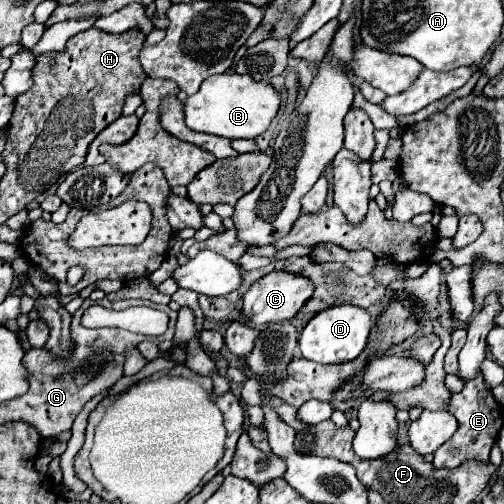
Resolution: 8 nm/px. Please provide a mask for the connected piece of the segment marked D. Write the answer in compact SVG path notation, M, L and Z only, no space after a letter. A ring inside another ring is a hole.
M338 304L318 312L314 318L308 320L308 324L300 334L298 346L306 360L320 364L340 364L354 360L364 350L370 330L372 330L372 318L364 308L352 304Z

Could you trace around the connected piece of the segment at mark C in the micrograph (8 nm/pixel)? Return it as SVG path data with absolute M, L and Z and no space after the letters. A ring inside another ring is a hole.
M270 272L262 276L258 282L252 284L252 288L244 294L244 314L248 320L252 320L256 326L268 324L268 322L284 322L296 316L296 312L306 304L306 300L312 296L314 284L306 280L306 276L290 274L290 272Z

